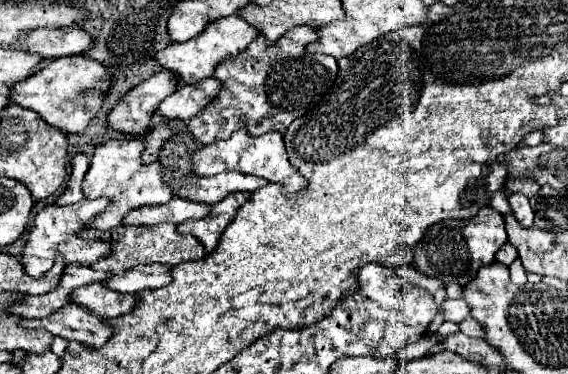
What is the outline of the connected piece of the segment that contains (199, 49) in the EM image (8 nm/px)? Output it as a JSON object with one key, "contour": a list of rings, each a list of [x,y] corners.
{"contour":[[[226,16],[222,20],[216,20],[212,24],[206,26],[206,30],[188,42],[182,44],[170,44],[170,48],[164,48],[162,52],[158,52],[158,62],[162,68],[172,70],[180,76],[182,84],[198,84],[206,78],[210,78],[216,70],[218,64],[236,58],[240,52],[244,52],[244,48],[258,36],[258,28],[248,24],[244,18],[240,16]]]}

